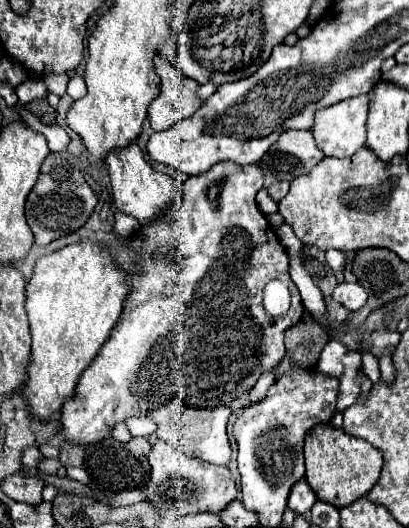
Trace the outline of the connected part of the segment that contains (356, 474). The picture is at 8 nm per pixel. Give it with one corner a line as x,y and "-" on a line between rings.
329,423
315,425
305,439
305,479
315,491
317,499
331,503
335,507
347,507
359,497
363,497
379,479
383,457
381,451
371,443
347,435
343,429
331,427

